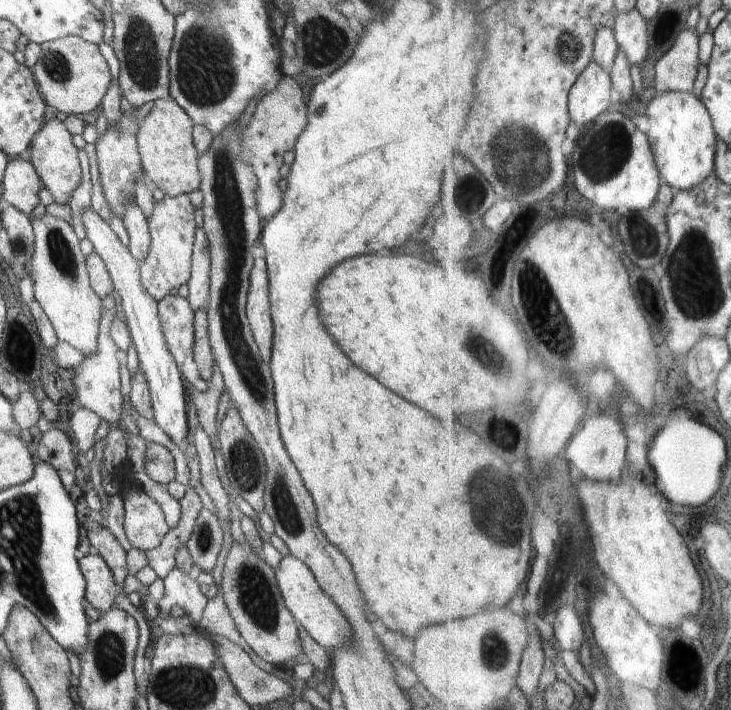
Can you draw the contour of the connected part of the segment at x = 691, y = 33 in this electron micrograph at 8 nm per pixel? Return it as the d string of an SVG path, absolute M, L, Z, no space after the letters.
M686 26L686 30L680 32L674 48L658 61L658 94L670 90L694 92L702 66L701 52L701 36L698 36L696 28Z

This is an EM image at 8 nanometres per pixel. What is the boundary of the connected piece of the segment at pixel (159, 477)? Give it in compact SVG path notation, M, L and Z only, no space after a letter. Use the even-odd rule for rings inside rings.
M159 443L147 444L146 454L144 454L144 470L154 482L162 486L176 481L174 457L166 447Z

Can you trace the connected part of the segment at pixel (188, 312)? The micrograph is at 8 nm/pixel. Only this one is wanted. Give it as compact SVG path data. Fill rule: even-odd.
M180 295L165 296L157 304L158 318L168 350L180 366L184 364L186 356L193 352L195 312L190 308L188 299Z

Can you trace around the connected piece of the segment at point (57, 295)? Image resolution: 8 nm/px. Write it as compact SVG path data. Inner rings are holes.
M47 213L39 218L30 218L30 222L34 254L27 268L34 284L34 298L50 319L59 340L82 352L85 358L90 358L98 348L102 301L91 287L86 257L80 249L78 236L66 220Z

